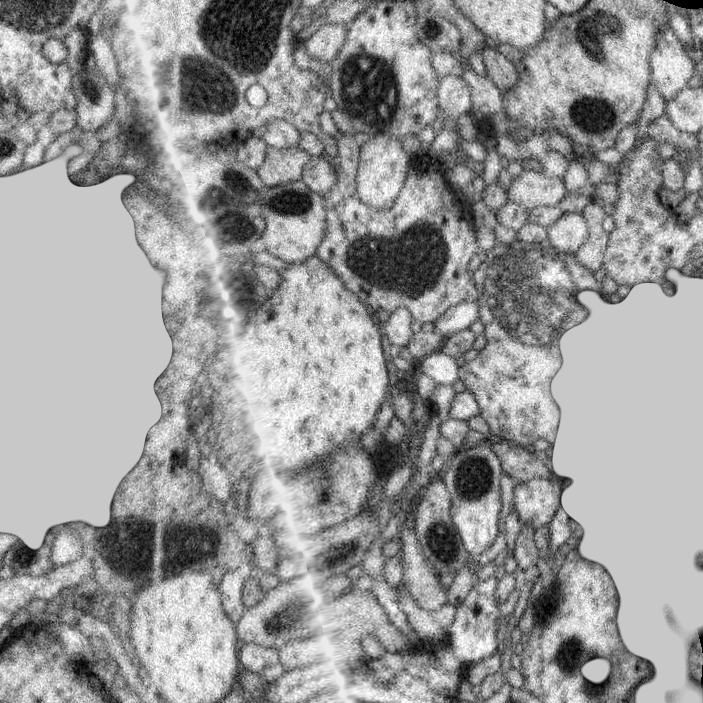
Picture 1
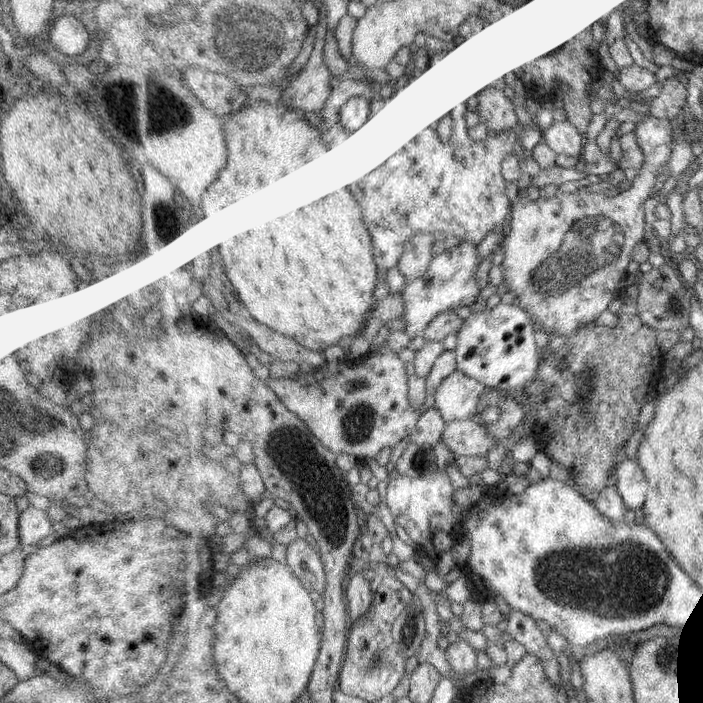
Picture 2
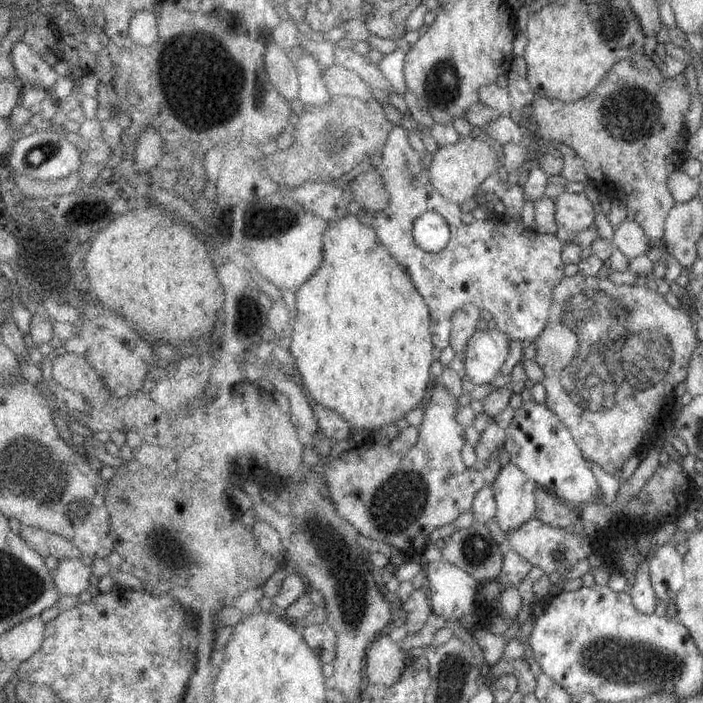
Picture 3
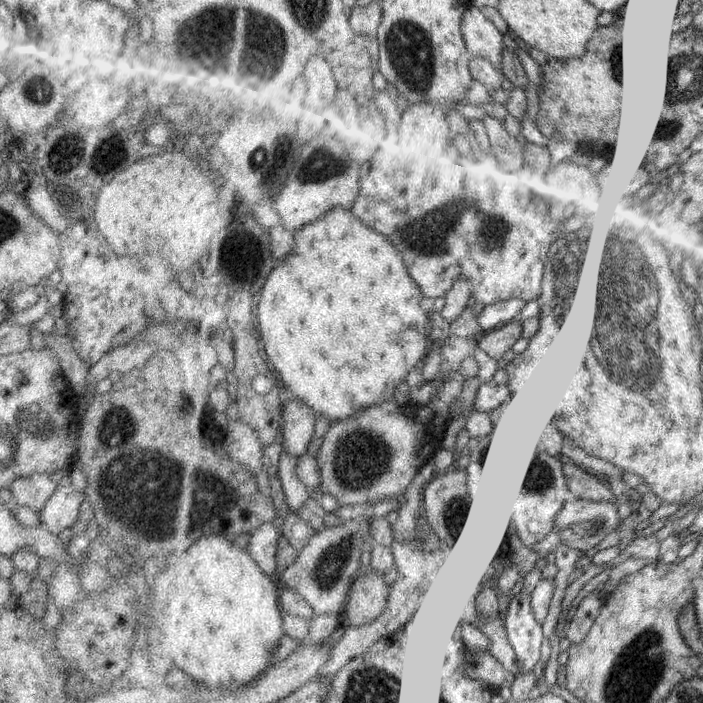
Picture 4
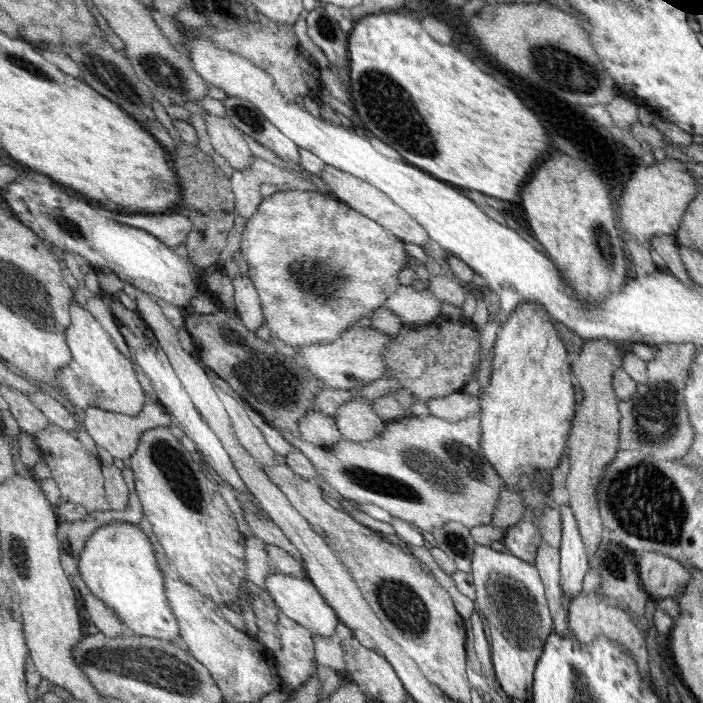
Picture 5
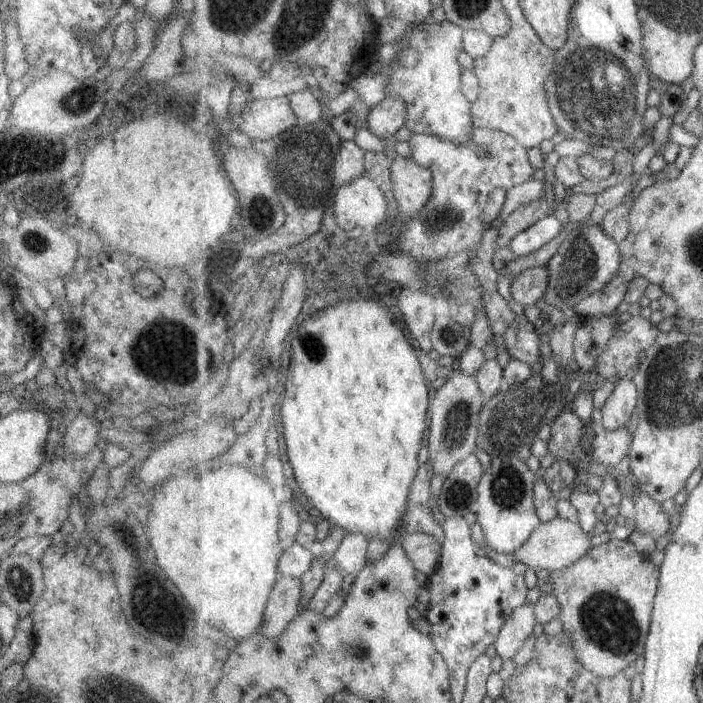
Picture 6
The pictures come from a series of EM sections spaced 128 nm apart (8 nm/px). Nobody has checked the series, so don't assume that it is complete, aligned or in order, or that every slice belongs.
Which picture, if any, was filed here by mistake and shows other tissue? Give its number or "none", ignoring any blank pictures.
5

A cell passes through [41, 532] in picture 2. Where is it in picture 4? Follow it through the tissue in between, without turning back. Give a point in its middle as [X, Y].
[61, 508]

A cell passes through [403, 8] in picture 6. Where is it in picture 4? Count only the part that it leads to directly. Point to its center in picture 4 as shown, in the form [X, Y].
[366, 20]

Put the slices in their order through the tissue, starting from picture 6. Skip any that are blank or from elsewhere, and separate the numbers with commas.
6, 1, 4, 3, 2

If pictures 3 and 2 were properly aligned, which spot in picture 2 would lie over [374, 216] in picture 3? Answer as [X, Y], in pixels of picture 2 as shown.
[292, 117]

